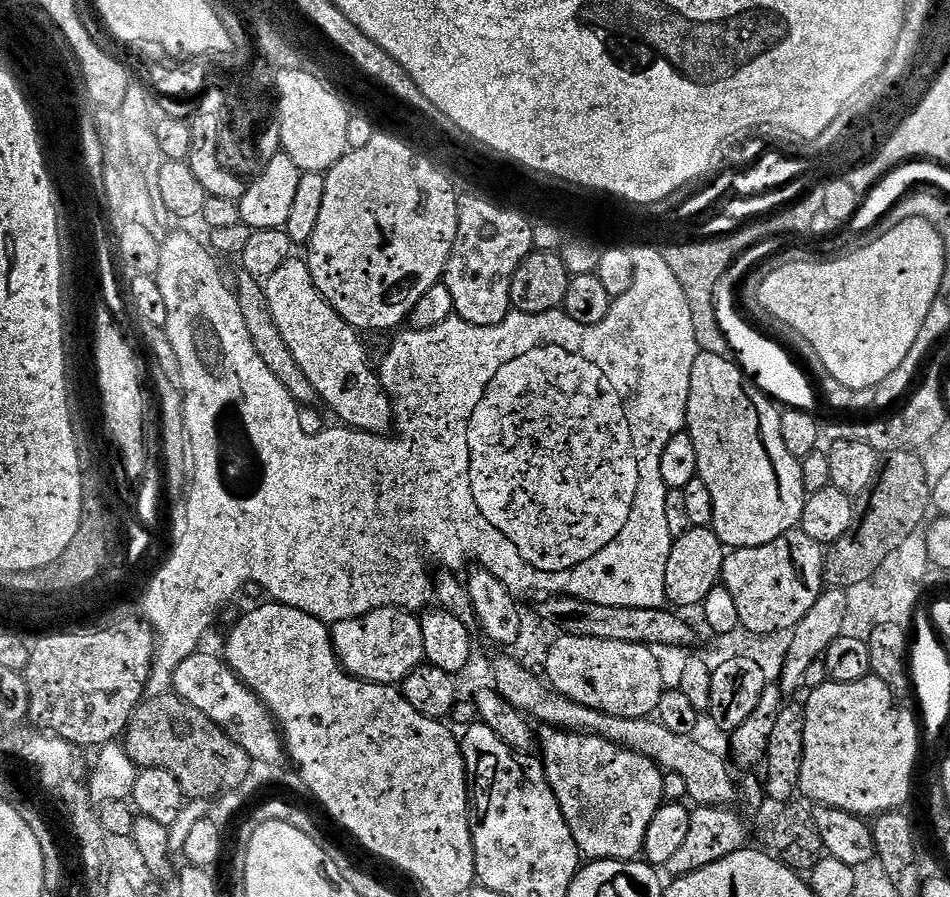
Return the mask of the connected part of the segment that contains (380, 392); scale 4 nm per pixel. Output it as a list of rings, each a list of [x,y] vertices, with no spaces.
[[[304,258],[282,262],[278,270],[268,277],[266,291],[270,302],[270,314],[274,314],[274,326],[278,326],[294,362],[310,378],[317,397],[328,403],[328,408],[341,420],[341,425],[357,428],[360,432],[384,434],[393,427],[392,400],[384,392],[380,377],[368,365],[364,348],[360,345],[357,329],[347,324],[328,305],[328,300],[314,286]]]

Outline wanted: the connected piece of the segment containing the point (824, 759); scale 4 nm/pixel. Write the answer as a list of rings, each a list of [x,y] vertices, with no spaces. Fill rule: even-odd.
[[[874,675],[858,682],[846,682],[845,684],[824,682],[821,688],[814,689],[804,704],[806,730],[804,731],[802,774],[800,775],[800,783],[798,785],[799,795],[804,795],[803,799],[811,802],[813,805],[846,810],[850,814],[861,818],[875,818],[881,812],[894,812],[903,809],[905,807],[903,804],[912,796],[912,775],[916,772],[916,755],[920,752],[920,736],[922,737],[922,728],[918,723],[917,717],[915,715],[912,717],[904,707],[905,705],[897,700],[896,695],[886,686],[886,682],[882,682]]]

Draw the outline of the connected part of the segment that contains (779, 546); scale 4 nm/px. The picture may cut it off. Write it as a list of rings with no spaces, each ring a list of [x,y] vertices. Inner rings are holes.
[[[799,527],[790,529],[786,534],[774,538],[774,542],[766,542],[766,546],[753,548],[737,548],[729,551],[724,558],[722,586],[730,590],[734,603],[738,605],[738,618],[743,631],[757,632],[760,636],[768,636],[771,632],[784,632],[795,628],[802,618],[806,618],[806,610],[818,602],[820,593],[825,591],[823,578],[825,549],[814,542],[814,538],[800,531]]]

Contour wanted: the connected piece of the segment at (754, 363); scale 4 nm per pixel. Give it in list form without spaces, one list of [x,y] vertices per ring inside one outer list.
[[[718,283],[714,288],[716,306],[714,319],[717,320],[719,328],[724,332],[725,338],[734,352],[732,354],[745,375],[773,401],[785,407],[813,411],[816,402],[818,404],[818,396],[809,375],[798,362],[797,365],[790,358],[791,353],[788,350],[787,353],[778,343],[764,336],[766,334],[752,325],[740,312],[740,315],[738,314],[731,294],[724,287],[723,283]]]

